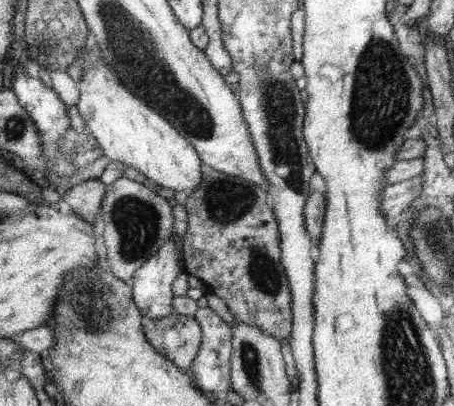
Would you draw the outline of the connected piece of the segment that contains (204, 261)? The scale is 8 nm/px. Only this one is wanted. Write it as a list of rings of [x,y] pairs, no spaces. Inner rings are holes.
[[[204,165],[204,179],[196,190],[193,190],[189,198],[186,201],[185,209],[188,213],[187,227],[184,236],[182,237],[183,247],[183,267],[187,275],[195,275],[203,281],[207,289],[221,297],[227,304],[229,311],[238,319],[241,323],[255,323],[257,327],[263,328],[269,335],[275,336],[277,339],[288,338],[291,336],[291,306],[292,295],[289,295],[289,287],[287,287],[286,271],[282,265],[282,261],[279,261],[279,233],[277,233],[277,223],[275,223],[275,217],[271,211],[271,204],[268,201],[268,194],[263,186],[258,186],[256,183],[250,182],[246,179],[235,177],[234,175],[226,174],[222,171],[217,171],[208,165]]]

